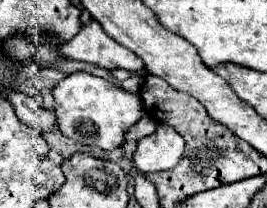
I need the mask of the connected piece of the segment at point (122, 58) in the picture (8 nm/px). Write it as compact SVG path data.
M89 20L83 24L81 32L71 38L69 42L61 44L57 48L59 56L69 58L69 60L79 60L79 62L89 62L101 68L125 68L131 70L135 76L143 76L143 62L133 54L129 48L121 46L109 34L101 30L101 24L97 20Z

